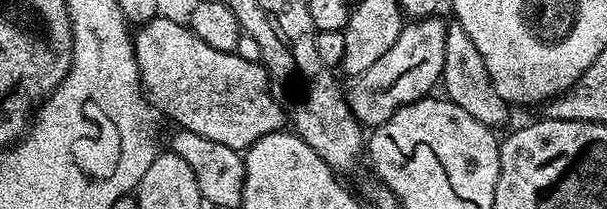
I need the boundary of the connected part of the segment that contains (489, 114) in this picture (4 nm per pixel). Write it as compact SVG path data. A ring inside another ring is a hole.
M457 21L446 23L446 36L444 37L444 69L440 80L440 87L445 98L451 99L464 113L476 117L480 125L491 129L499 129L506 123L512 111L511 104L500 97L500 93L494 87L494 81L488 69L488 65L480 55L479 49L472 43L468 33Z

